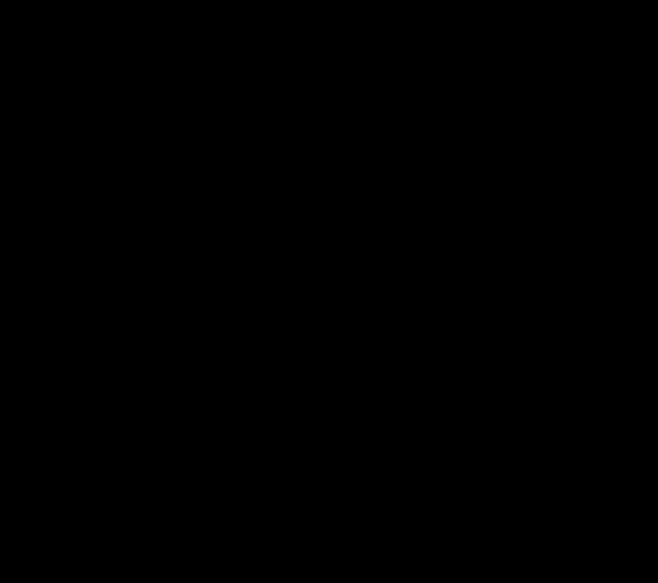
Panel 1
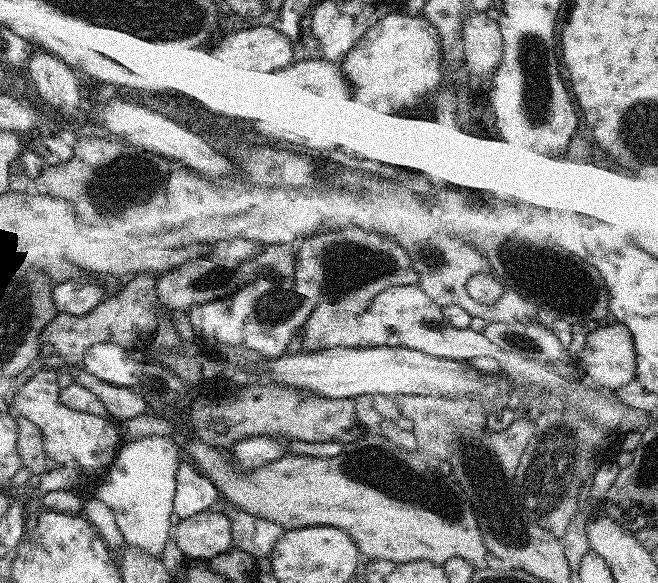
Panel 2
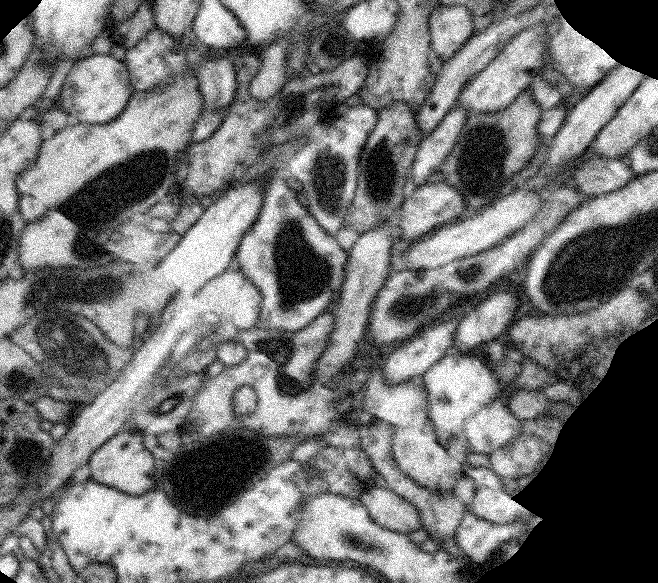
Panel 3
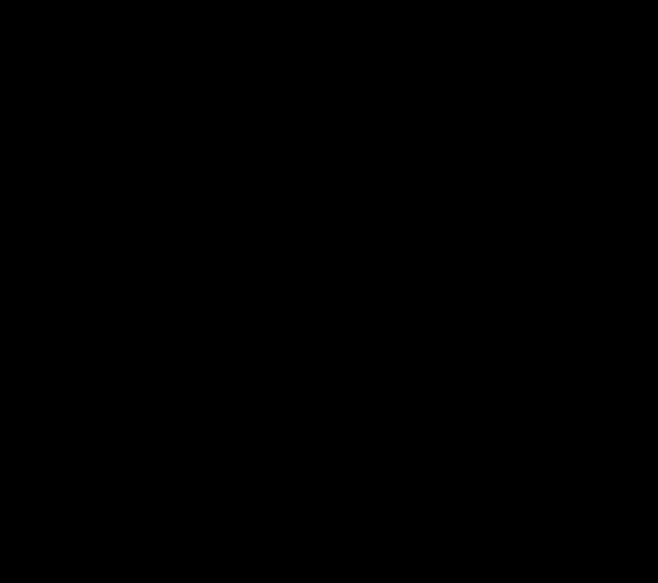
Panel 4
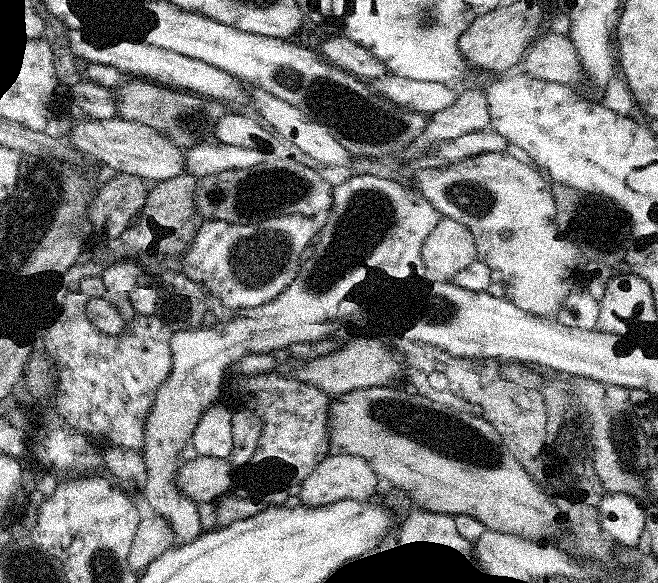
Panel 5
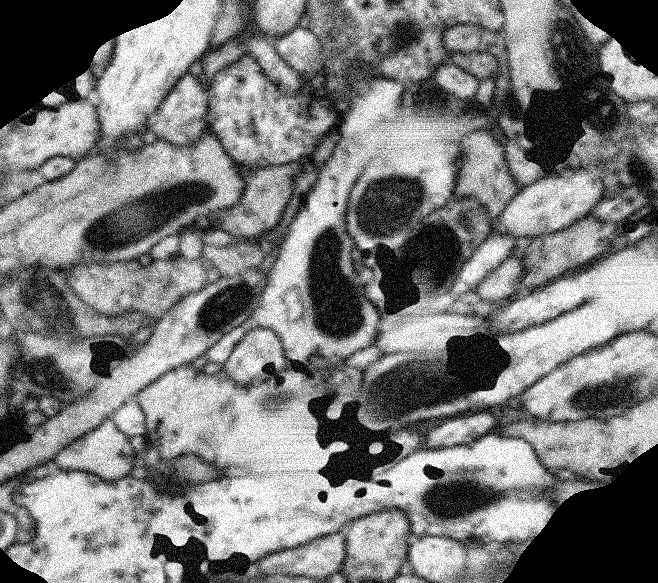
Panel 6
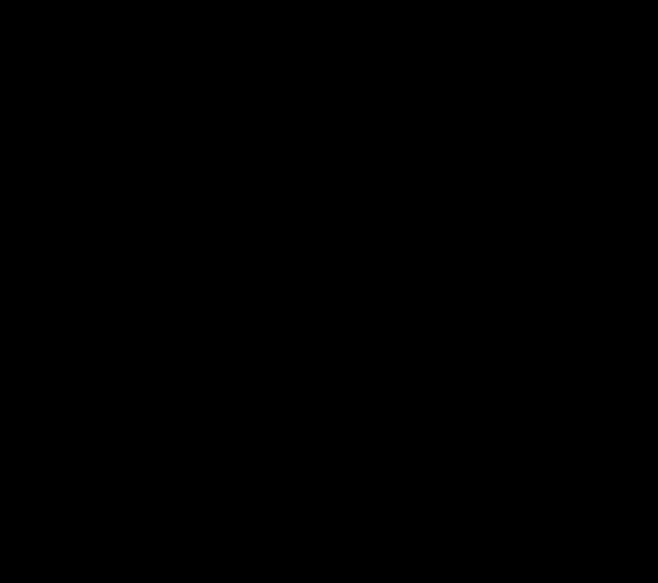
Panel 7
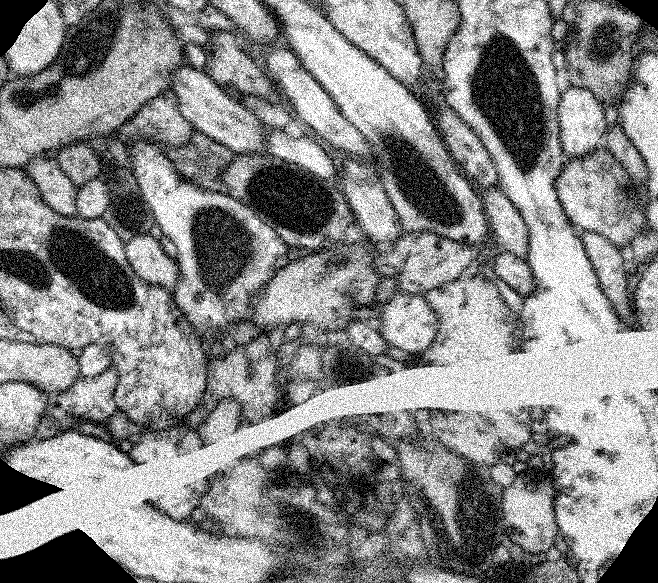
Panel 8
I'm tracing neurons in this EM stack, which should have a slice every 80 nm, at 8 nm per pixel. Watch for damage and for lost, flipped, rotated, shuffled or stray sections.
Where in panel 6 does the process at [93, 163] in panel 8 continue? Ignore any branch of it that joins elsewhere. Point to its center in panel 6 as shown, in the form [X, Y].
[481, 65]

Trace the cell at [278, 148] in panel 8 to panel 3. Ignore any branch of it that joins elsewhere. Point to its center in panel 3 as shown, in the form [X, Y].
[436, 147]

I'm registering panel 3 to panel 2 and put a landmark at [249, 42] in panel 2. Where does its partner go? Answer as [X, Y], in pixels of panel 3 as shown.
[506, 309]

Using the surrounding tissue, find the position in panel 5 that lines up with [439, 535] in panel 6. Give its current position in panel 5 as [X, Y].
[462, 0]

